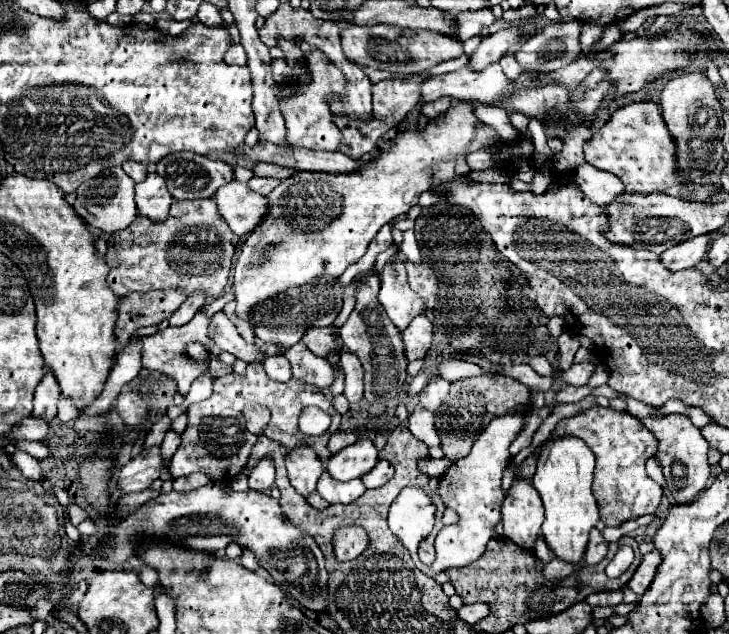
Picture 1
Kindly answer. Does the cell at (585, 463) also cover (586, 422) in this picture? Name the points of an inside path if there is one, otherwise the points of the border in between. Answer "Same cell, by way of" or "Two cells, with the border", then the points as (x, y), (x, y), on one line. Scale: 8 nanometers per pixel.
Two cells, with the border (550, 439), (564, 438), (565, 436), (580, 438), (593, 451), (593, 454), (596, 458), (593, 489), (595, 498), (597, 499), (600, 519)

